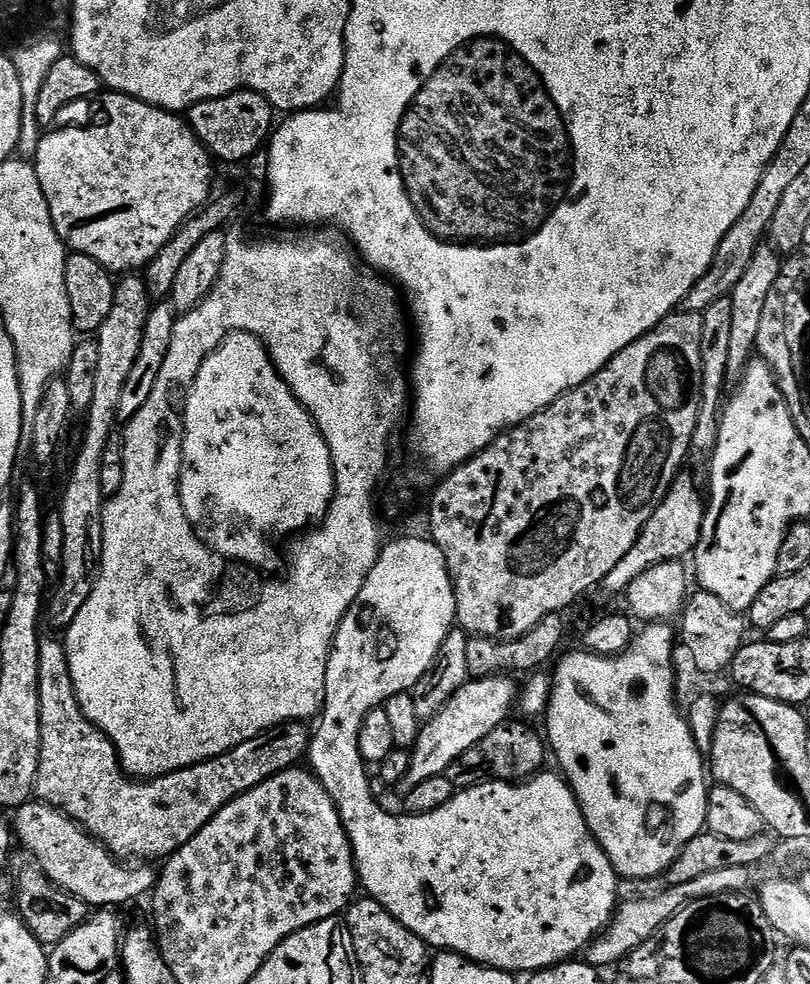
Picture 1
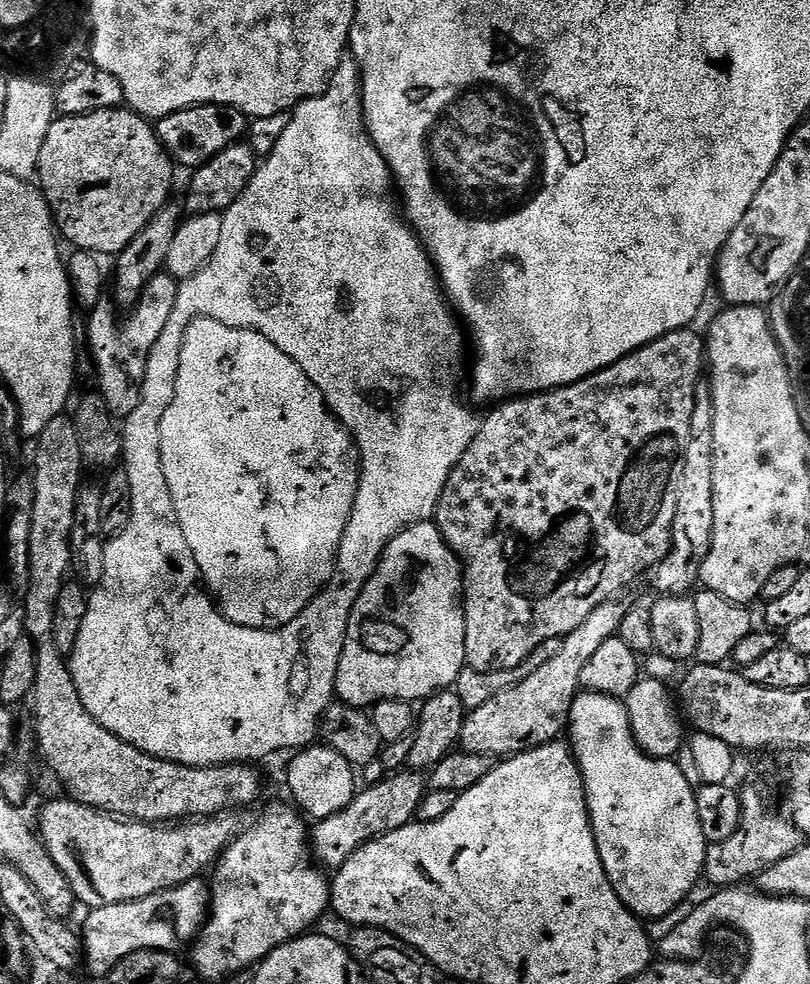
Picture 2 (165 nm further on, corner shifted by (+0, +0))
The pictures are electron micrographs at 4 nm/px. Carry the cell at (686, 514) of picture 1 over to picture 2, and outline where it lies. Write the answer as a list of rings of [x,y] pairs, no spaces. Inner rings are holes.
[[[615,599],[599,604],[579,628],[559,641],[556,653],[544,660],[529,676],[521,675],[515,684],[496,692],[490,702],[471,709],[464,717],[459,747],[465,752],[480,752],[493,758],[507,758],[518,752],[527,752],[539,744],[550,744],[568,726],[568,711],[581,691],[582,670],[590,657],[610,637],[620,631],[626,611],[625,605]]]

